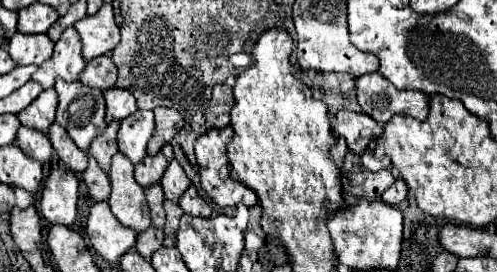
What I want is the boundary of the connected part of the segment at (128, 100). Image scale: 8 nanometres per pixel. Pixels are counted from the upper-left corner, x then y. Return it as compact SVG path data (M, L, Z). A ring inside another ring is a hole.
M112 87L110 91L104 91L104 99L106 99L106 121L124 119L126 115L132 115L136 111L134 95L126 89Z

